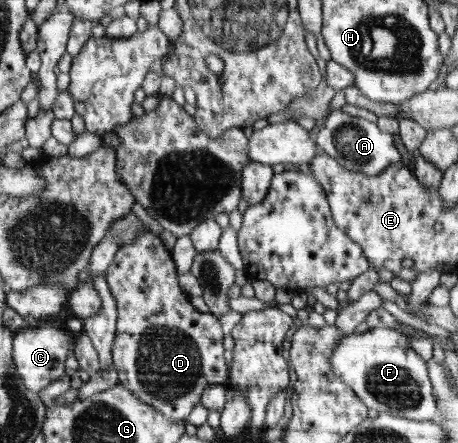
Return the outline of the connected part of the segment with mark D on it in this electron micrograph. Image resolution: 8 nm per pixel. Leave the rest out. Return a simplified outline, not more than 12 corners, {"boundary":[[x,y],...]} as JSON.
{"boundary":[[150,231],[105,273],[119,384],[187,422],[228,364]]}

